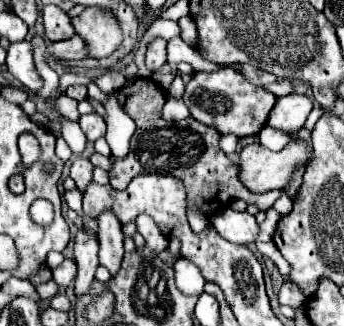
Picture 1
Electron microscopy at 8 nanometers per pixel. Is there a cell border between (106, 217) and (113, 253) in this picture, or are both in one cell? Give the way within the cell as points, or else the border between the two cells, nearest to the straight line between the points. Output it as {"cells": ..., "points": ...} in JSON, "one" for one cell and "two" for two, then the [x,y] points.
{"cells":"one","points":[[107,247]]}

